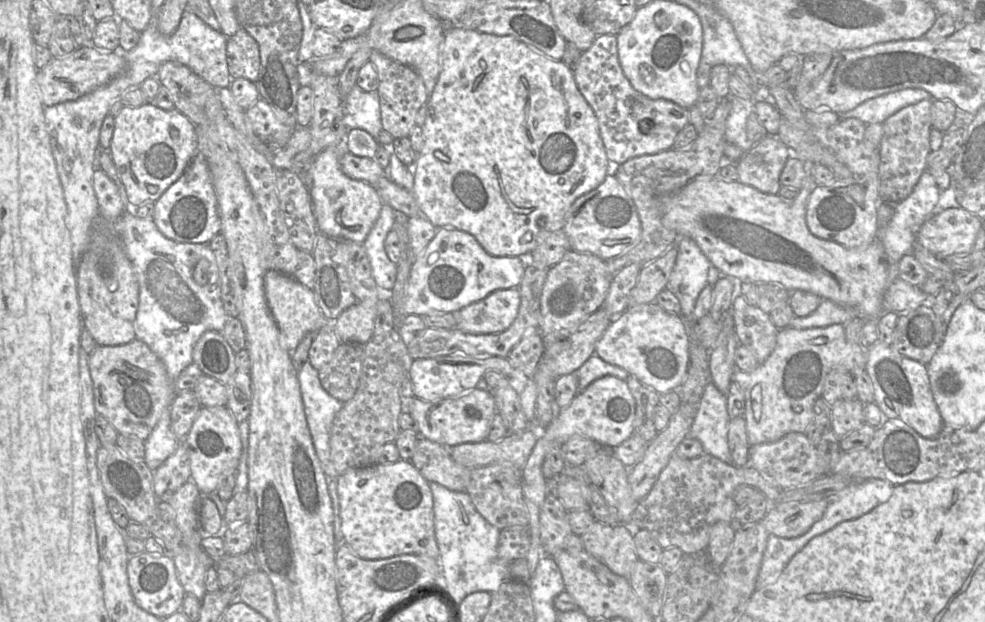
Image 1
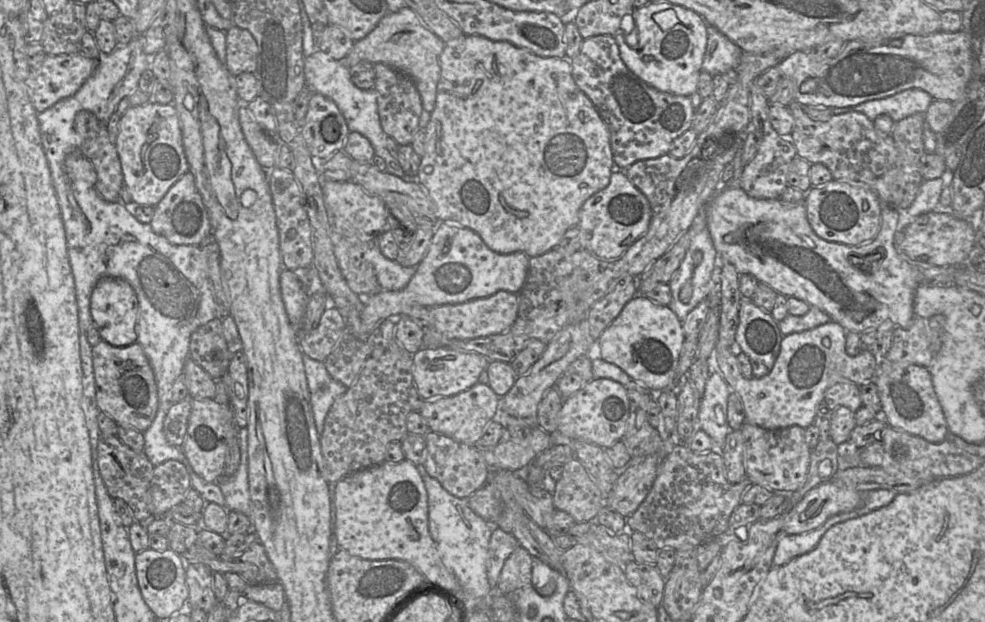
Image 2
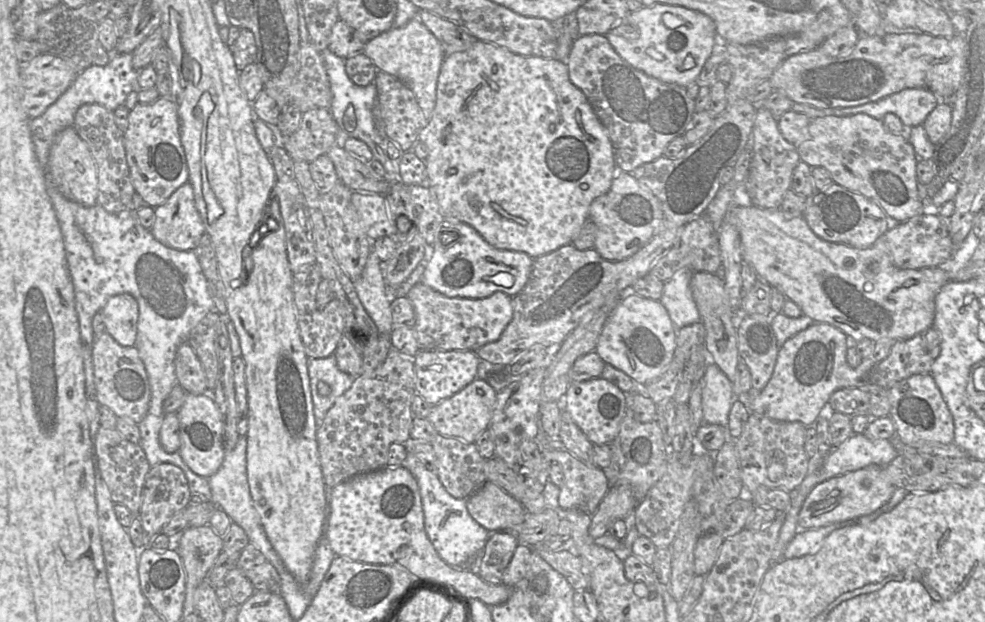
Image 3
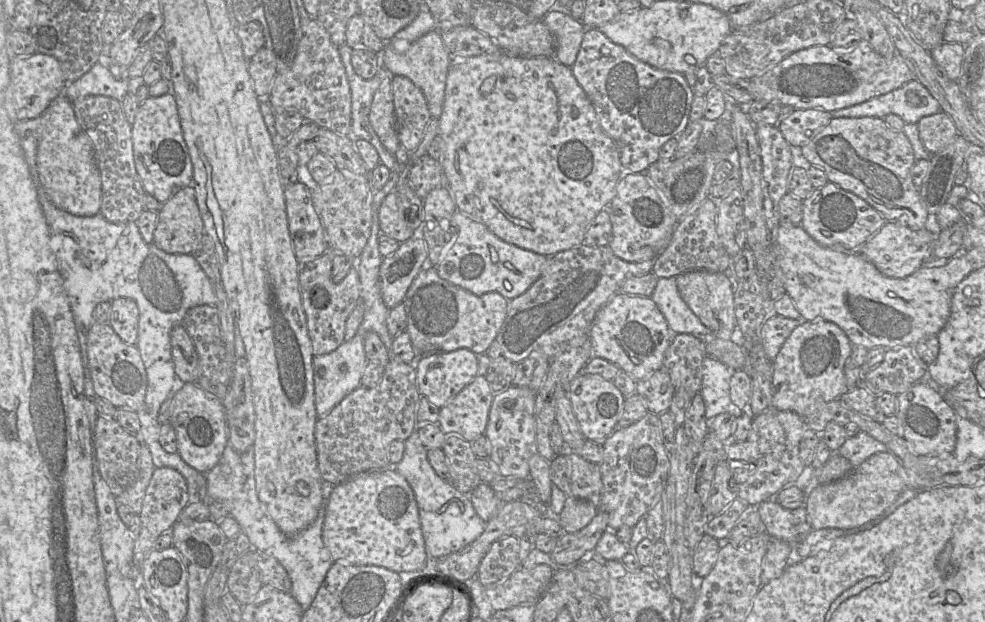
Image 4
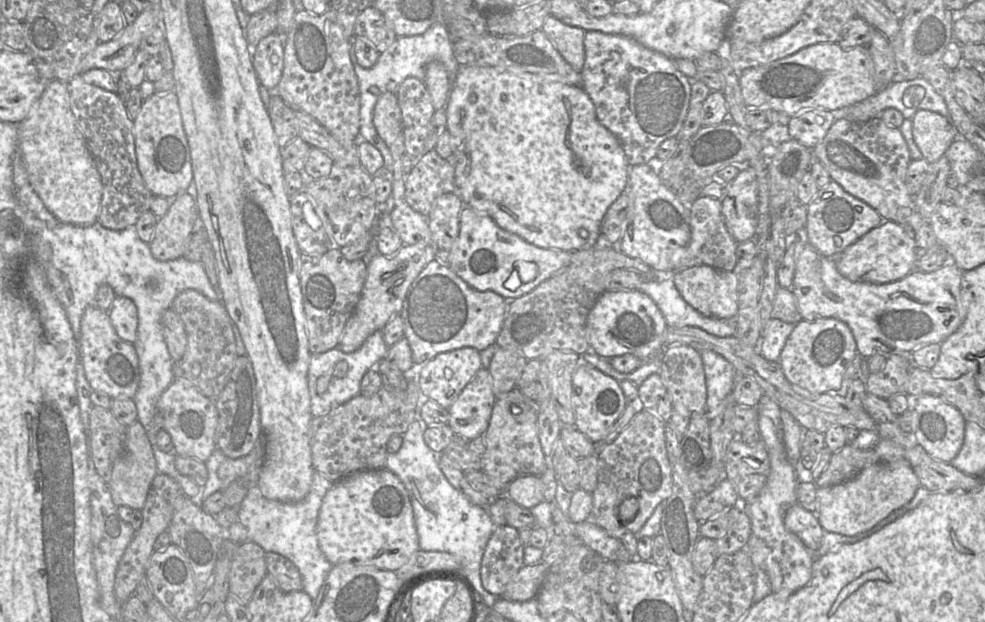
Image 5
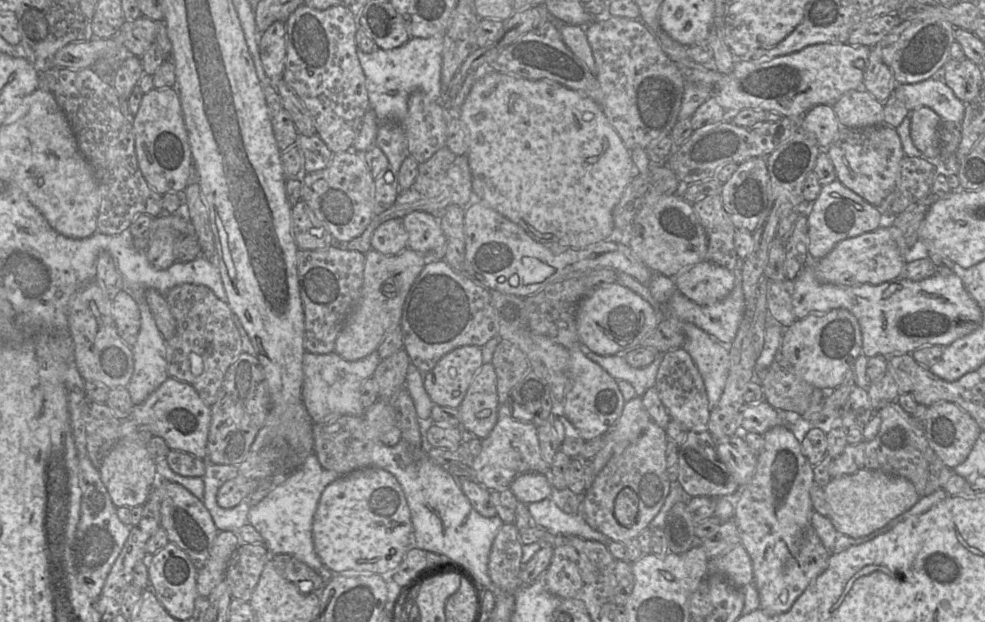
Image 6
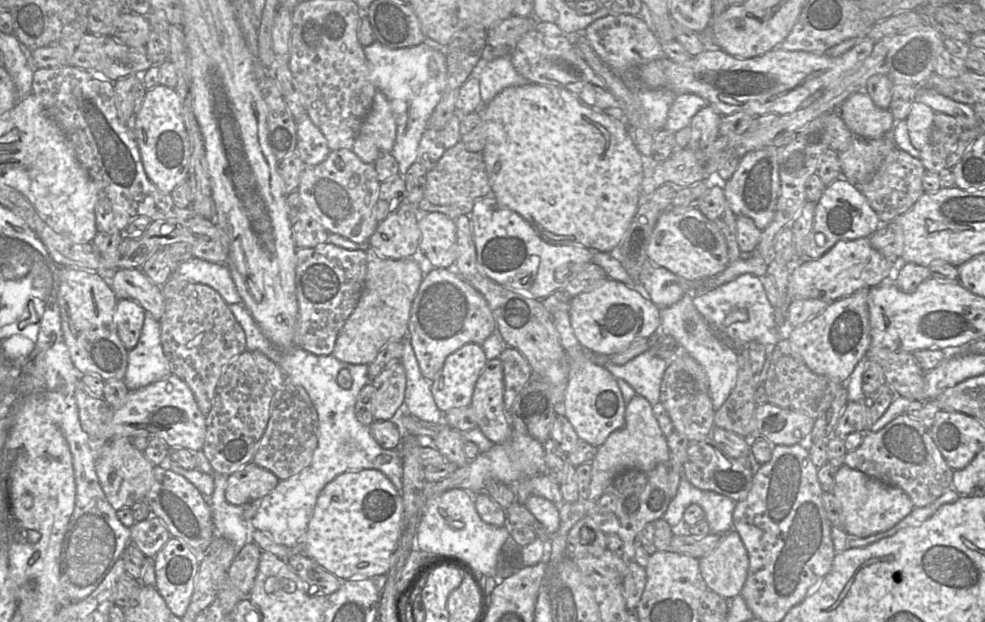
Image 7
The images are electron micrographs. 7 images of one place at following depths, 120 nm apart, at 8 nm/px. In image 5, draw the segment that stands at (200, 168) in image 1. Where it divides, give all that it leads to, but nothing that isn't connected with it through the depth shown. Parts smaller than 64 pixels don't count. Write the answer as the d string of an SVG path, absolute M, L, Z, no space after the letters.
M188 192L170 200L167 213L158 217L156 228L149 242L152 255L160 261L183 257L189 239L196 231L199 219L196 199Z

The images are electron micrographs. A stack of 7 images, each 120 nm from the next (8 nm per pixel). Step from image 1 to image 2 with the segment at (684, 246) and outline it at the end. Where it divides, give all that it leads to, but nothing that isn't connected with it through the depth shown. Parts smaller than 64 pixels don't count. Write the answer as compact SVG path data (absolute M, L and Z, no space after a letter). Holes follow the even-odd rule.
M706 209L701 210L694 218L691 227L687 230L690 233L691 243L678 269L673 273L668 285L671 290L672 300L668 307L677 315L683 323L687 315L703 300L710 295L714 283L711 281L711 274L714 267L720 263L718 253L714 247L707 226ZM685 283L691 283L692 296L687 303L680 300L679 294Z

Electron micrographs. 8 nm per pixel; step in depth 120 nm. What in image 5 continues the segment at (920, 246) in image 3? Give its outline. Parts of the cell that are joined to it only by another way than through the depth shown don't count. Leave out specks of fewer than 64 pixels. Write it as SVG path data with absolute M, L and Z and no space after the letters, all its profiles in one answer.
M883 220L836 258L830 259L835 260L838 272L851 281L884 284L907 276L916 268L918 257L919 249L912 231L892 220Z

